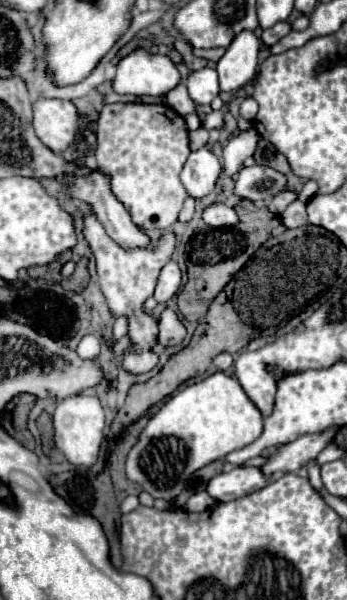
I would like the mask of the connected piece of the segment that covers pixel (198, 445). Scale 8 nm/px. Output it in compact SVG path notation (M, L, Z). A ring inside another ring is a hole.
M215 372L173 394L157 414L149 418L137 444L127 454L125 474L153 498L173 502L181 494L179 482L187 480L193 472L213 460L225 458L229 452L255 442L261 430L263 416L253 402L249 402L237 378L227 376L225 372Z

